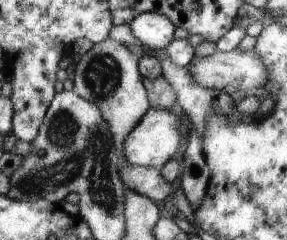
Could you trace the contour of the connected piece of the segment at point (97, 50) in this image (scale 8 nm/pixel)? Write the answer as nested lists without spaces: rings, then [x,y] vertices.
[[[108,37],[94,43],[83,55],[76,56],[76,68],[72,78],[73,91],[102,110],[102,116],[110,125],[117,157],[124,160],[122,164],[128,163],[125,160],[124,139],[152,107],[144,89],[138,60],[139,57],[130,52],[124,43]]]

